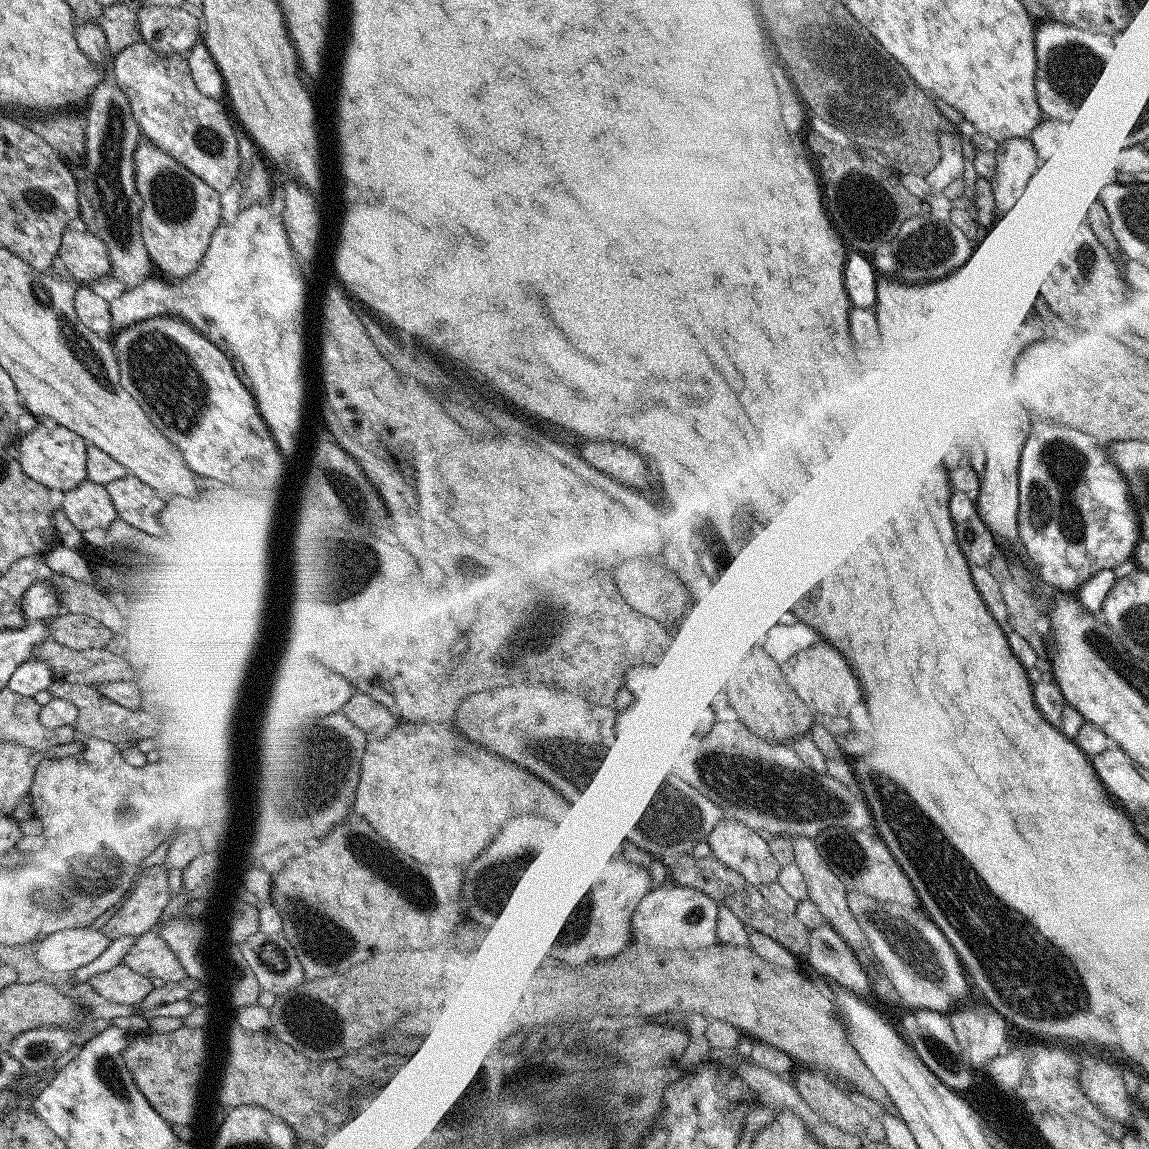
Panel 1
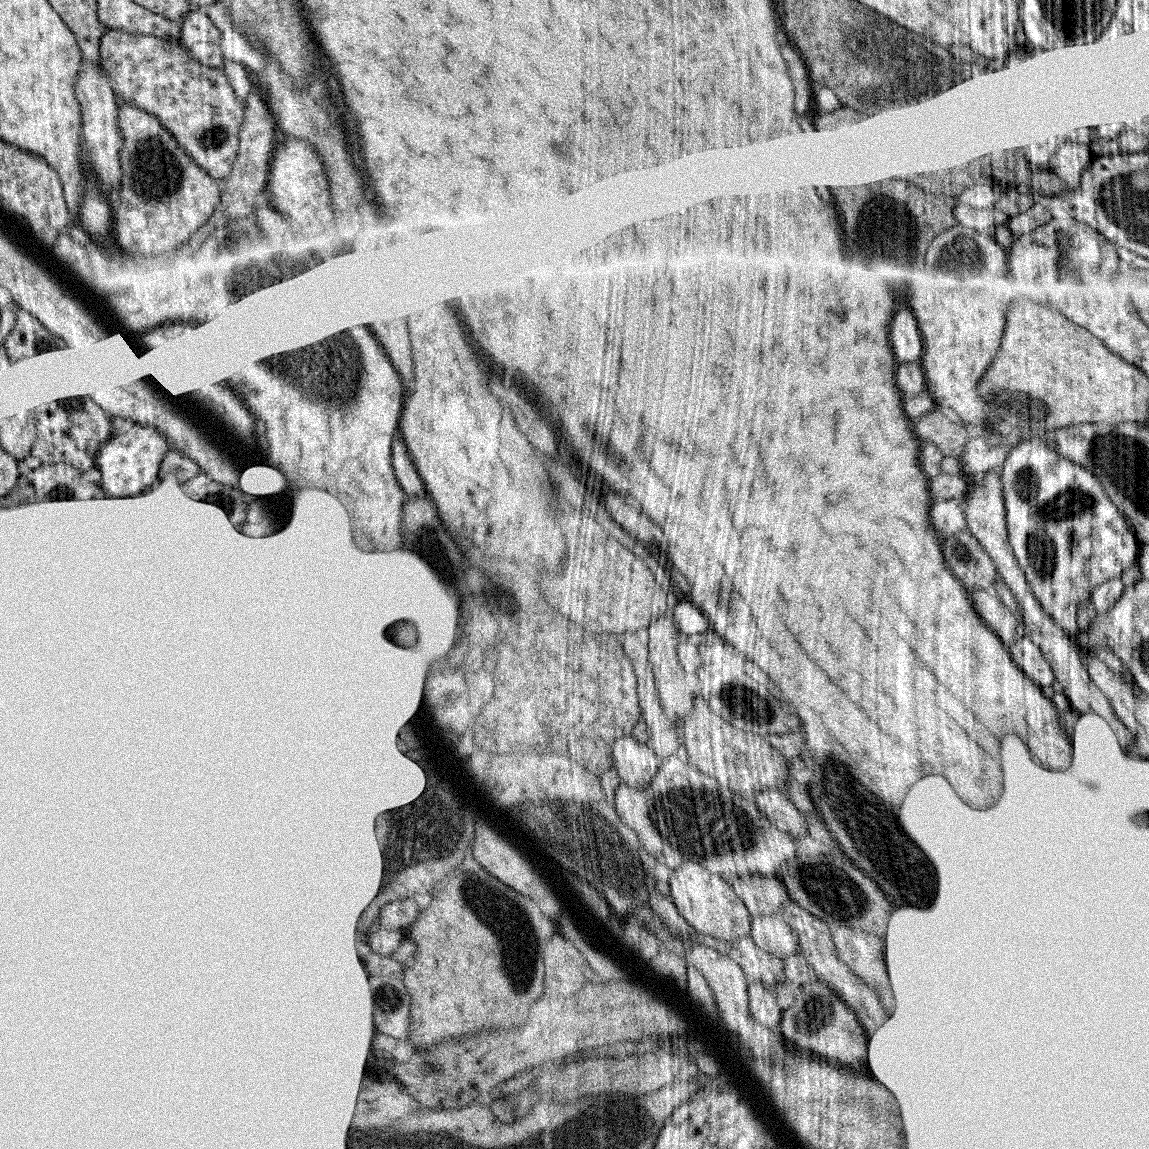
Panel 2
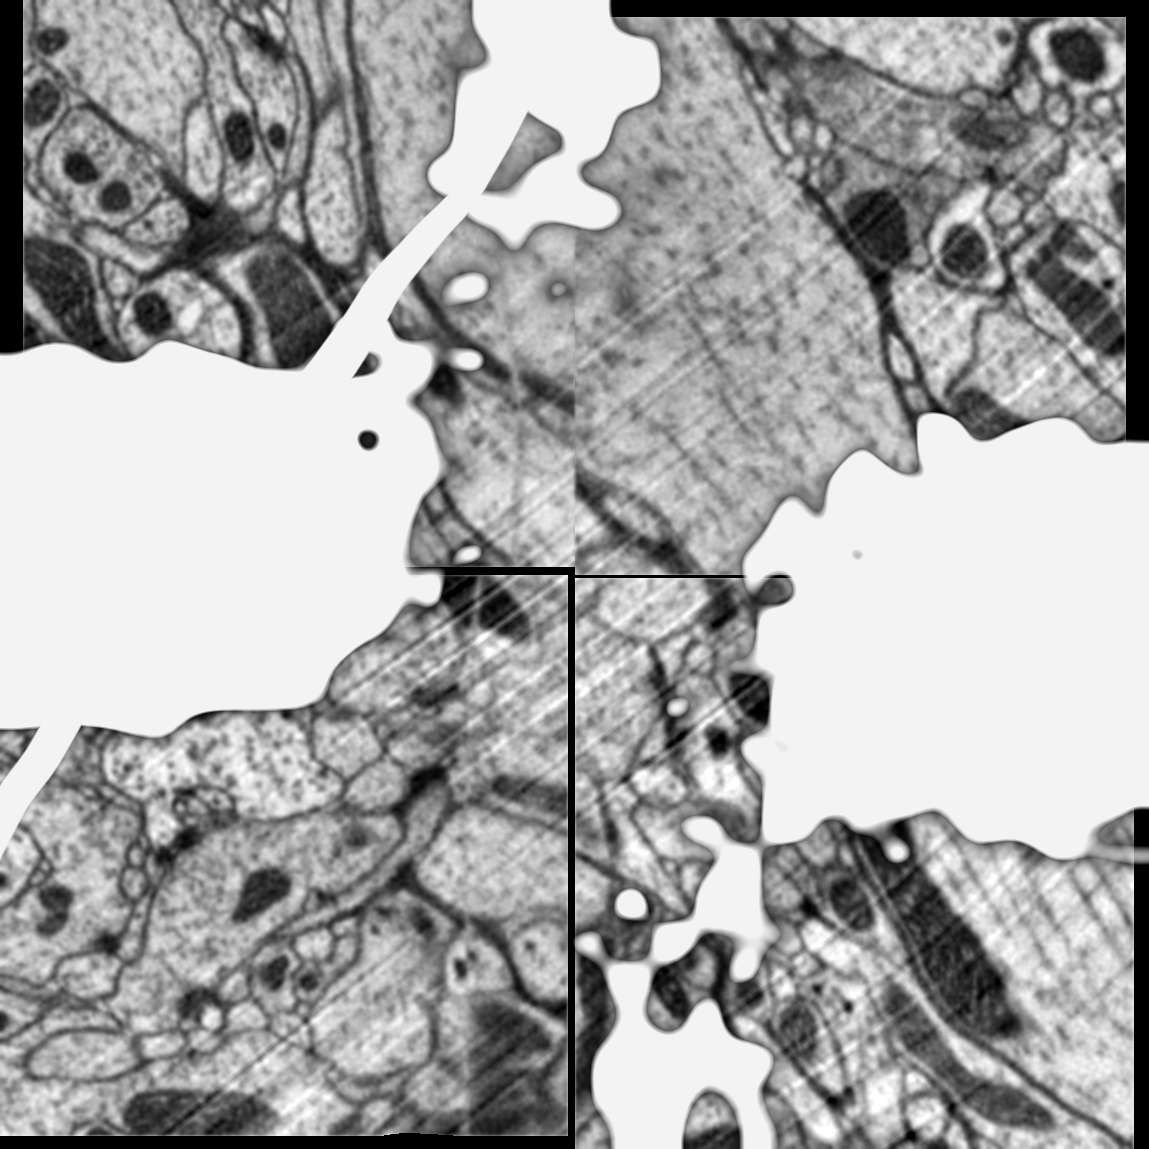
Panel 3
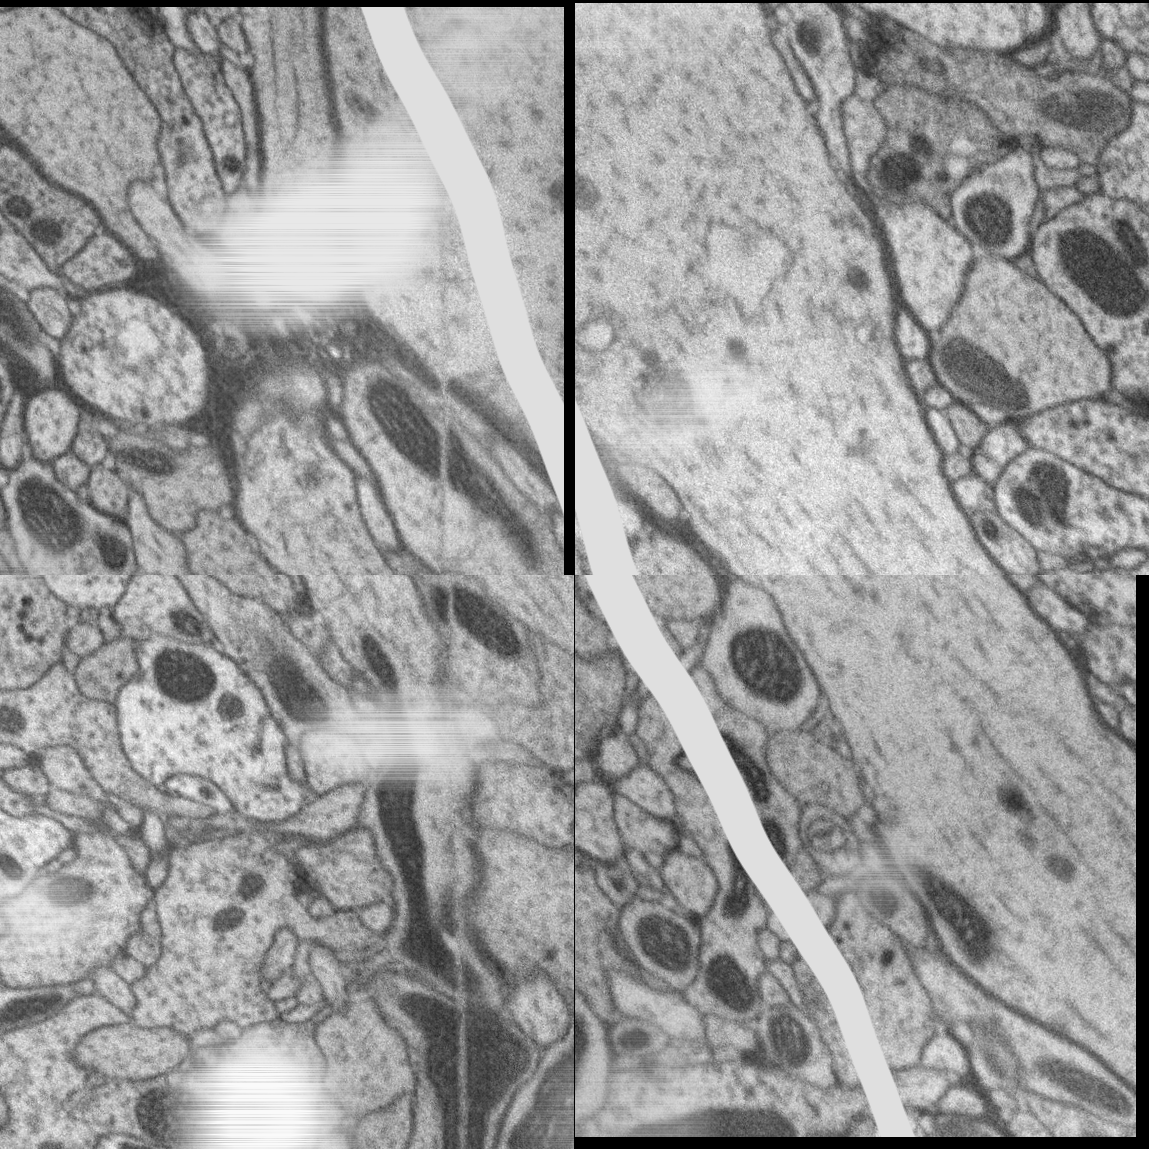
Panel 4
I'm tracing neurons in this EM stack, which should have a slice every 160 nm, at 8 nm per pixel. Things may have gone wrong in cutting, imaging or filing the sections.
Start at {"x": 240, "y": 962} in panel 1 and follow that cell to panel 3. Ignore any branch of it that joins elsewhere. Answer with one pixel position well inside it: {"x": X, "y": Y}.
{"x": 273, "y": 966}

